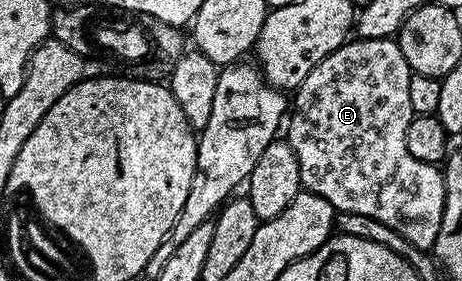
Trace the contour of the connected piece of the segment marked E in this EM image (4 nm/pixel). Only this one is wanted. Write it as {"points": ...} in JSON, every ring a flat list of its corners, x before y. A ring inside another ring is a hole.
{"points":[[357,38,331,52,331,56,327,56,327,60,317,65,311,72,311,76,307,76,307,80,303,80,303,84,297,87,291,98,291,113,287,118,287,130,289,126,287,140,299,160,301,185,308,193,323,196,323,200,327,200,334,211,359,212,360,215,379,220,381,224,386,224,393,231,399,232,413,246,427,252,432,249,443,216,443,178,438,165,417,160,415,156,411,156,411,152,407,152,407,128,414,116,411,108,411,71,407,60,403,60,403,52,399,44,393,38]]}

